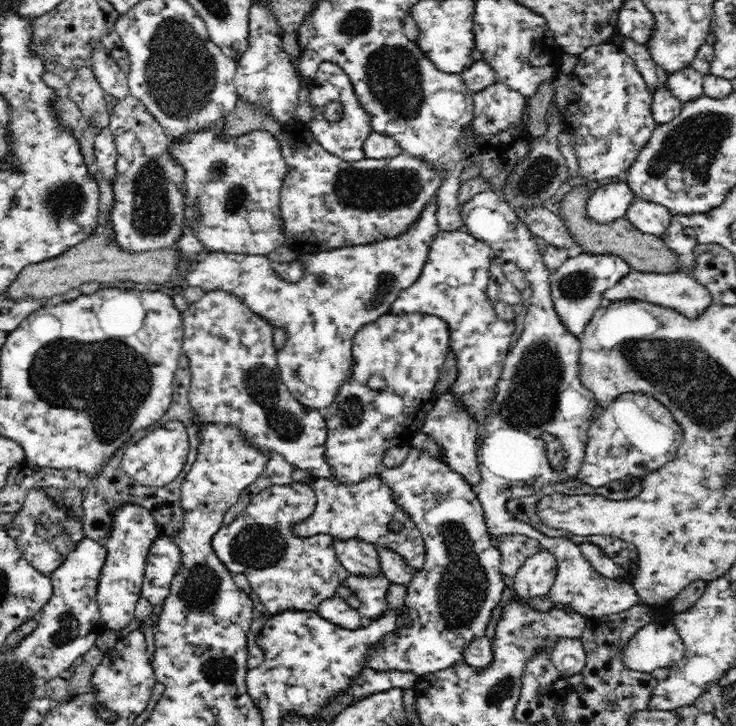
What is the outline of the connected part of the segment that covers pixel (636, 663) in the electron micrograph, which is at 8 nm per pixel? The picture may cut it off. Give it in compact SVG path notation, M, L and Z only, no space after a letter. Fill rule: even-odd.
M670 601L663 602L663 606L652 608L653 620L652 625L646 625L640 628L634 637L625 645L625 648L620 650L620 659L624 666L644 673L651 673L656 668L673 667L677 662L680 662L685 655L685 645L681 637L673 626L673 616L675 613L672 611L666 614L665 608L670 609Z

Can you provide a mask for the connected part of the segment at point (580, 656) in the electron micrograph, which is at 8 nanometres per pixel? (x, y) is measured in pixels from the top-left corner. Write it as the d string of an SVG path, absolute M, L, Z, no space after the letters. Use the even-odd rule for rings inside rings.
M565 637L550 650L550 659L562 675L572 675L584 670L586 651L580 639Z

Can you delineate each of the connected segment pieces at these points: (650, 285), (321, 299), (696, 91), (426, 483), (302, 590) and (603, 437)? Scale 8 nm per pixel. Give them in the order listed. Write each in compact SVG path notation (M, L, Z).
M632 269L623 279L620 279L612 288L604 291L603 298L605 303L623 301L626 299L636 299L646 301L660 307L668 307L680 312L681 315L689 319L696 319L702 315L704 310L712 304L716 304L709 290L700 284L688 272L654 273L640 272Z
M434 198L422 209L419 220L406 233L396 238L384 239L377 243L337 248L331 251L299 255L304 265L304 276L295 283L280 277L267 256L234 254L213 251L201 261L193 264L184 274L190 286L207 291L226 291L246 303L252 312L266 319L275 327L282 328L288 337L282 349L277 350L277 366L281 380L296 400L312 410L322 410L332 404L339 388L347 381L353 366L352 339L364 326L374 323L379 316L391 310L392 303L399 298L400 291L411 287L423 271L424 263L432 241L440 233Z
M691 66L668 74L669 92L682 103L704 97L703 78L705 76Z
M410 447L403 463L383 467L378 475L421 532L426 556L424 567L407 587L405 604L396 610L402 624L396 633L368 649L366 666L431 675L458 664L472 640L484 638L492 610L506 586L500 571L501 554L489 536L481 502L471 484L432 453Z
M294 482L288 486L270 486L261 490L230 524L223 524L212 537L212 548L222 564L232 575L244 574L264 607L272 614L292 610L317 612L320 602L336 597L338 588L344 586L345 578L350 576L337 559L333 536L320 533L311 537L299 537L292 531L292 524L312 516L316 504L317 496L310 484Z
M624 393L598 416L588 428L583 464L576 478L590 488L602 486L624 476L644 477L672 460L683 440L682 427L672 413L652 395Z

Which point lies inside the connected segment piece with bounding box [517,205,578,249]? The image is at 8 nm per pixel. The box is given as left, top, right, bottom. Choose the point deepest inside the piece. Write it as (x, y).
(540, 221)

